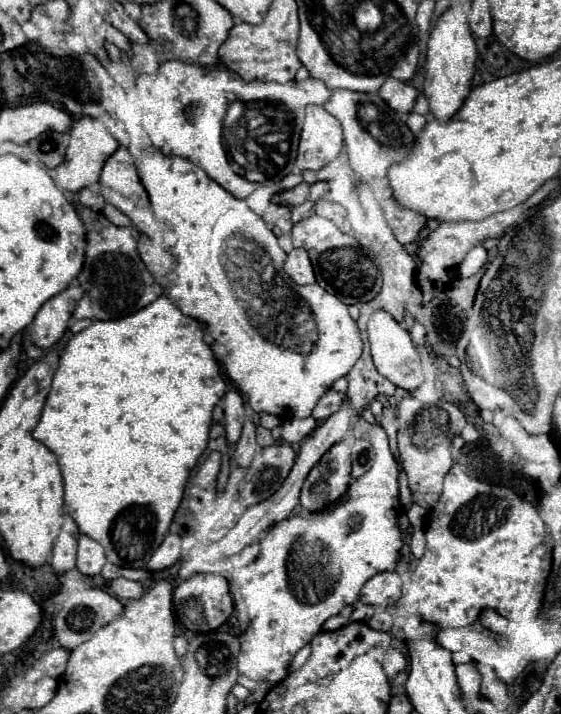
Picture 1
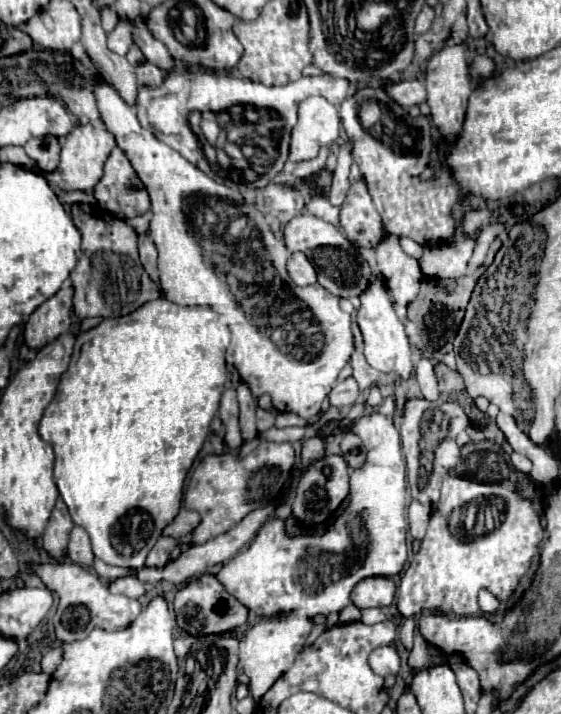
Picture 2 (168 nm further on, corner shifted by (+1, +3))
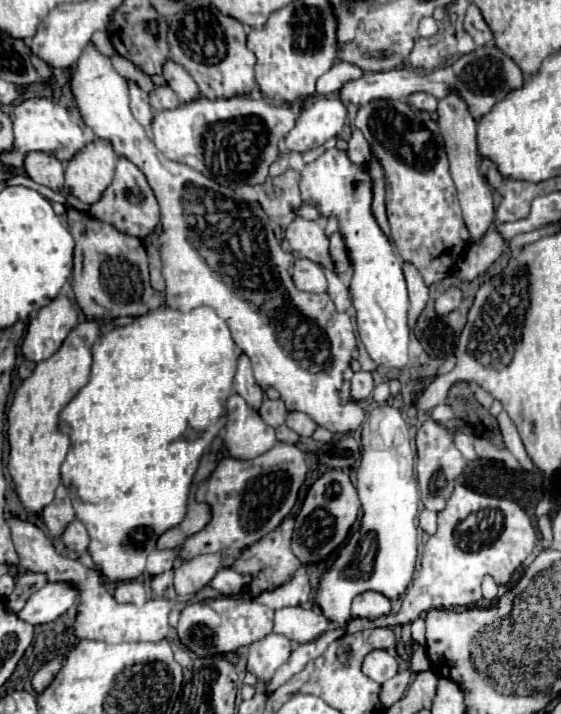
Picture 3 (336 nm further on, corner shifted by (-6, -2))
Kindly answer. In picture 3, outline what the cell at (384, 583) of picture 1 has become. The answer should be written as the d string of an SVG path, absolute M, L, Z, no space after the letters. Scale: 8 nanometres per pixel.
M365 591L353 599L353 617L381 617L391 611L391 601L377 591Z

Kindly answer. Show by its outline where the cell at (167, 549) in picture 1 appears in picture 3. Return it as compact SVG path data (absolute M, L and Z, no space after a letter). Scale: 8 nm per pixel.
M157 549L147 559L147 573L149 575L159 575L167 569L173 569L173 561L175 561L175 551L173 549Z

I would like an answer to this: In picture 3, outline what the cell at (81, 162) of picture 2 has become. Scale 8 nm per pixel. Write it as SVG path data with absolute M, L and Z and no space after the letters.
M95 139L67 161L65 193L79 197L83 203L99 201L101 193L109 187L115 171L117 155L109 141Z

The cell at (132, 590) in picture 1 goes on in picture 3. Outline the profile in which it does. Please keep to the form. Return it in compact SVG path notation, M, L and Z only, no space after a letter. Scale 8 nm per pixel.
M123 581L115 589L115 599L119 603L135 603L143 605L147 601L147 591L141 581Z

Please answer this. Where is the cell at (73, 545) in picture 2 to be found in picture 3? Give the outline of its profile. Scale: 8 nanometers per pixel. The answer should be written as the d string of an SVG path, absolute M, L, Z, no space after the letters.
M73 521L67 529L65 529L65 533L63 533L63 543L65 543L65 547L69 549L69 551L75 551L77 555L83 555L83 553L87 553L87 547L89 547L89 533L87 533L87 529L85 529L85 525L81 523L81 521Z

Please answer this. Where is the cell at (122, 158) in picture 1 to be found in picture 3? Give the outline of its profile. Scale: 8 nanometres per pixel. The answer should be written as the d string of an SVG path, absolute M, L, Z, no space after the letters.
M119 157L117 167L115 167L113 183L105 189L101 199L91 205L89 215L93 215L93 217L97 217L101 221L111 223L121 233L135 235L135 237L143 239L159 223L159 205L157 205L157 199L155 199L153 189L149 187L149 183L145 179L145 175L129 159Z

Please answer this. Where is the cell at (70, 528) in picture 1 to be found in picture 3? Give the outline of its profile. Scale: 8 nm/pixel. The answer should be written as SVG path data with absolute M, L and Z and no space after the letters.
M59 485L53 503L43 509L41 517L43 517L43 523L51 537L61 537L61 533L65 533L67 525L75 519L75 511L73 511L69 493L63 485Z

